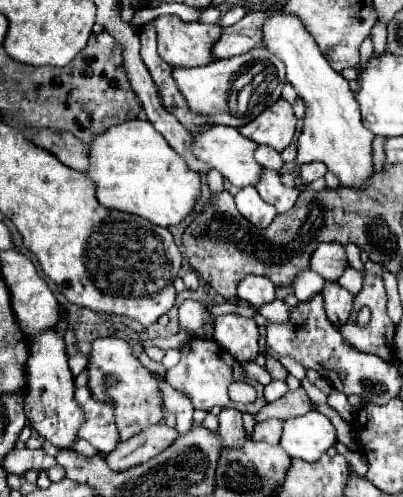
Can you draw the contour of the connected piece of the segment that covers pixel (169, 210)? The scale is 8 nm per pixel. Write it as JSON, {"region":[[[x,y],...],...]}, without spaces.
{"region":[[[141,119],[125,121],[95,135],[89,145],[89,169],[85,175],[95,183],[99,205],[139,215],[161,227],[177,225],[193,209],[201,191],[199,173],[191,171],[163,135]]]}

